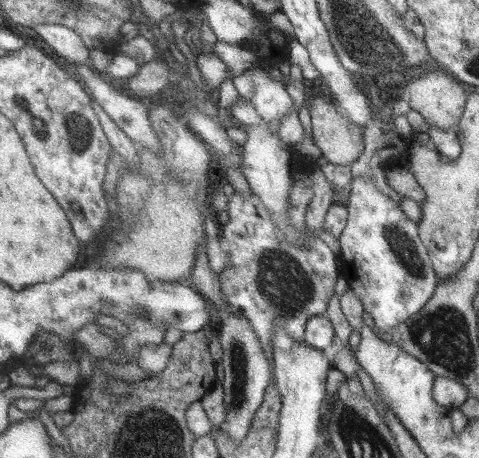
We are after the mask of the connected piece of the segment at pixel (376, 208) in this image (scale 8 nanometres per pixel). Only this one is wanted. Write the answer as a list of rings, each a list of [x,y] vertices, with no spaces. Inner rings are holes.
[[[353,178],[348,186],[348,222],[339,240],[339,261],[341,275],[349,280],[349,288],[359,297],[364,310],[371,315],[381,332],[394,334],[395,325],[403,324],[411,316],[425,308],[437,292],[440,279],[434,270],[430,252],[418,235],[418,224],[412,222],[394,199],[379,190],[369,178]]]

